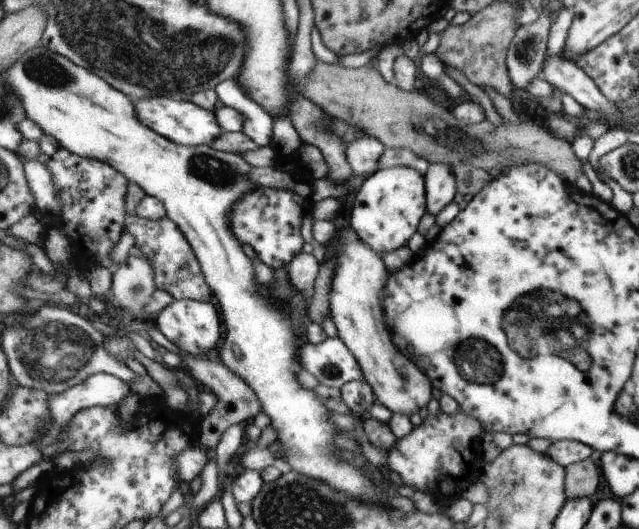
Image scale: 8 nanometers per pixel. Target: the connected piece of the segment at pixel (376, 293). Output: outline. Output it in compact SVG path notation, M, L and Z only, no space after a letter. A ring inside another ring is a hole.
M346 227L344 231L338 230L341 238L337 244L335 259L335 271L331 276L331 288L329 288L328 316L331 316L337 330L337 337L350 349L352 355L362 370L362 380L369 384L372 394L375 395L375 403L381 404L391 413L404 414L407 418L413 416L411 412L419 410L429 402L429 378L425 378L414 362L405 358L398 348L393 346L393 335L389 325L385 321L385 311L382 309L382 293L385 291L387 272L383 270L383 262L377 253L370 250L353 232Z

